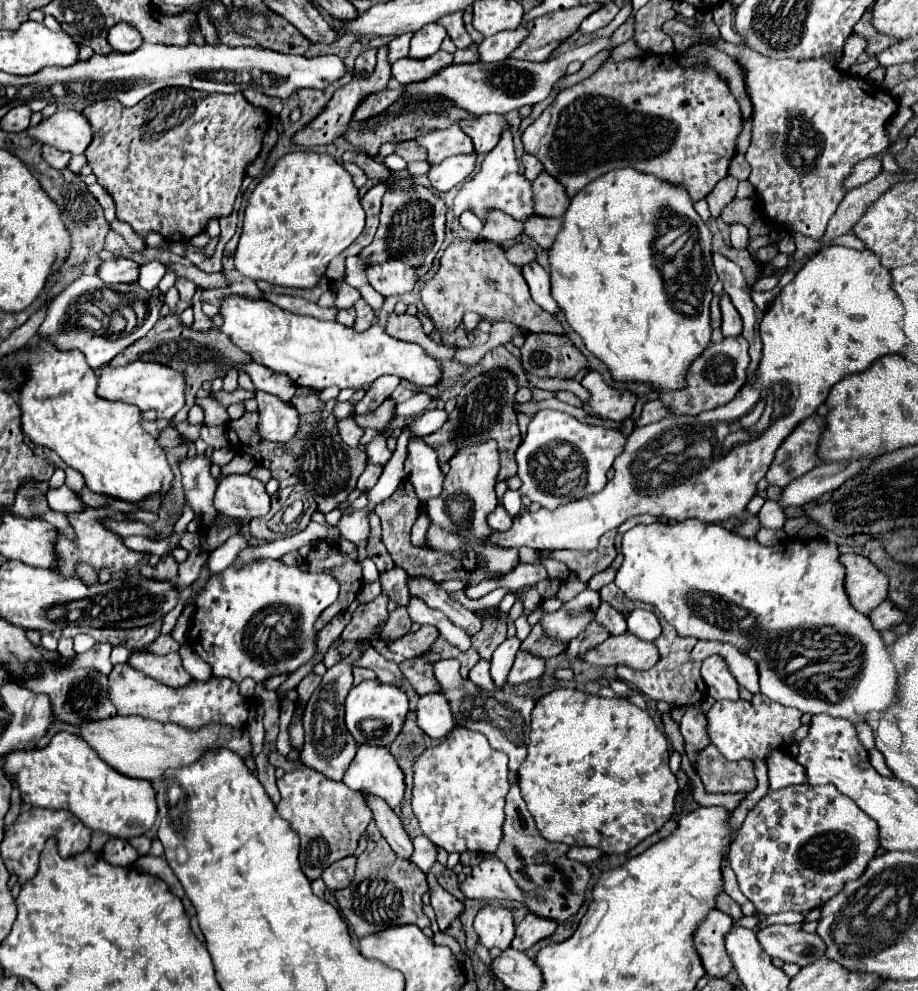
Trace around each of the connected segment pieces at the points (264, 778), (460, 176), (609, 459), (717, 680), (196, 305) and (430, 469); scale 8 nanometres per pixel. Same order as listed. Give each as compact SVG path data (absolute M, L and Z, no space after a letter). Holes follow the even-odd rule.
M263 749L255 757L255 763L257 763L257 777L259 777L261 785L265 787L271 801L277 805L279 803L279 789L277 789L277 779L275 779L275 767L269 765L269 761L267 761L267 749Z
M461 153L445 159L439 165L433 165L429 169L431 185L437 191L449 191L457 183L461 183L467 175L473 173L475 161L477 161L477 153Z
M541 409L531 419L527 435L515 453L519 467L517 477L521 479L519 493L527 495L531 501L539 503L545 509L557 509L561 503L579 501L583 497L599 493L599 489L605 487L609 467L613 465L615 457L623 453L625 443L627 437L621 431L587 425L561 411ZM563 443L569 443L575 451L569 451L569 457L553 457L553 447Z
M709 655L707 659L703 659L701 675L707 685L707 693L713 699L739 699L737 681L723 657Z
M197 288L195 294L192 297L193 301L193 313L194 313L194 323L193 329L199 329L199 331L205 331L205 329L211 329L211 321L209 317L205 315L202 311L201 305L201 288Z
M421 439L409 441L407 449L409 455L405 461L405 477L413 483L419 501L425 503L431 497L439 497L443 493L445 473L437 463L437 453Z

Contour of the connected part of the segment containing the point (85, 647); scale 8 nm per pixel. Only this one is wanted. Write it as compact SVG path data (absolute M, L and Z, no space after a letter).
M77 635L73 641L75 641L75 653L85 653L95 645L95 639L89 635Z

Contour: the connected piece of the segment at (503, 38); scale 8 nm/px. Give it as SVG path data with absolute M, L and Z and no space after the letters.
M521 25L517 29L507 29L507 31L501 31L497 35L483 39L483 43L479 45L479 59L485 63L505 59L511 55L513 49L517 49L521 45L521 41L527 35L529 35L529 29L525 25Z

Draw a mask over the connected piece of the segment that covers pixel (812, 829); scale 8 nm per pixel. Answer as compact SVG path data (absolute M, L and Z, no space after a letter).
M789 785L777 791L769 789L767 795L747 813L733 843L729 845L727 857L737 875L739 889L755 905L757 913L767 917L783 911L805 913L825 905L845 887L847 881L855 881L863 875L879 847L877 823L865 815L855 801L837 793L835 785Z

